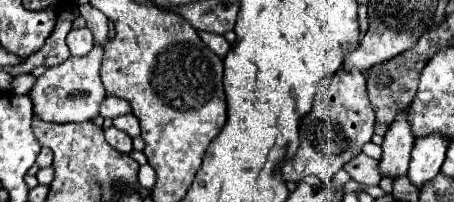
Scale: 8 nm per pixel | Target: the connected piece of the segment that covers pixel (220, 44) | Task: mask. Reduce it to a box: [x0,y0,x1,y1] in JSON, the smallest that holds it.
[198,32,230,58]

